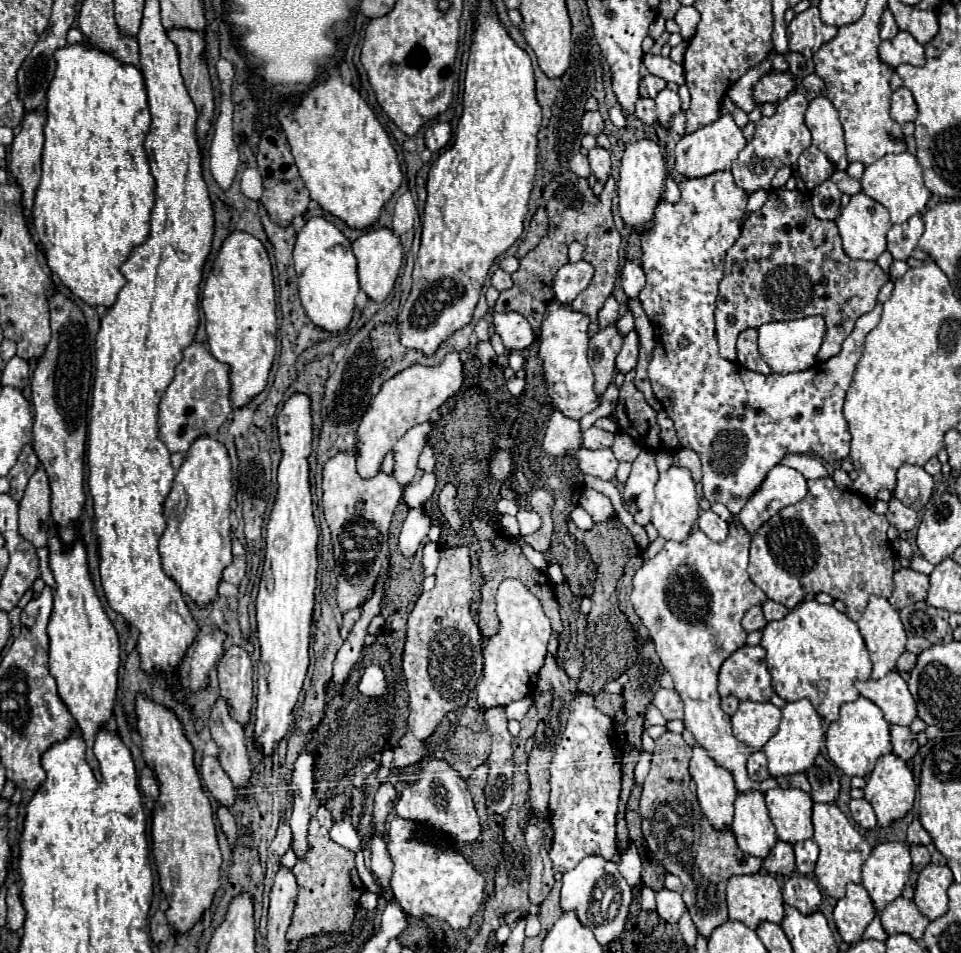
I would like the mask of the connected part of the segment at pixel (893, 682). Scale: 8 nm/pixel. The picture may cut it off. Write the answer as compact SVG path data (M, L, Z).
M890 671L882 679L868 679L856 681L856 689L862 697L876 703L886 721L894 725L910 725L916 717L916 701L908 691L906 681L900 677L898 671Z

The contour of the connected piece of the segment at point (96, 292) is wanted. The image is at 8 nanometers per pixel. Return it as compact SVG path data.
M66 45L64 49L58 49L54 57L56 57L58 67L56 67L56 75L54 75L50 89L48 89L48 103L46 103L48 119L44 125L46 143L44 143L44 151L42 151L42 179L40 179L40 185L36 189L36 199L34 199L34 207L32 207L32 225L34 225L34 233L38 237L38 245L44 253L48 269L86 305L112 307L118 291L126 283L124 275L120 273L120 265L126 261L126 257L130 255L130 251L136 245L142 245L146 241L146 237L150 233L150 225L148 225L150 209L154 207L154 177L150 175L148 157L144 151L144 139L146 139L148 129L150 129L150 109L148 109L148 99L146 99L144 77L136 67L122 65L112 55L98 51L96 47L86 49L82 45Z

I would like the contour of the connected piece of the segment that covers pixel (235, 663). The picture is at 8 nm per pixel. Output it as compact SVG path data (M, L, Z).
M232 645L228 651L224 651L220 663L218 663L218 681L220 681L220 695L230 703L232 715L246 725L252 709L252 675L254 675L254 663L252 655Z

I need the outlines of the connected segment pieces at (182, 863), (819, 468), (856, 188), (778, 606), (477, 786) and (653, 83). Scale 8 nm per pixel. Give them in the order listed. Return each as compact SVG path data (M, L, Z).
M140 693L136 695L136 719L142 737L142 757L154 771L160 787L160 797L152 815L152 853L160 875L160 887L170 903L166 917L170 925L182 933L200 921L220 887L222 857L216 841L212 805L194 767L194 749L176 713Z
M786 455L782 459L782 465L800 471L806 479L818 479L818 477L826 477L828 475L824 465L818 459L810 457L810 455Z
M834 171L834 175L832 175L830 179L832 179L832 181L838 185L838 189L840 189L842 193L856 195L856 193L860 193L860 191L862 191L860 181L858 181L858 179L848 177L848 175L846 175L846 171Z
M768 599L764 605L762 605L762 611L764 611L766 621L782 619L782 617L788 613L788 609L786 609L782 603L776 603L776 601L770 601L770 599Z
M482 763L480 767L474 769L474 773L468 777L468 791L474 799L476 811L480 813L480 821L482 825L486 823L486 805L484 805L484 785L486 785L486 777L488 777L488 763Z
M646 75L642 81L640 81L640 95L642 97L656 97L658 91L662 91L666 87L666 81L656 77L656 75Z

